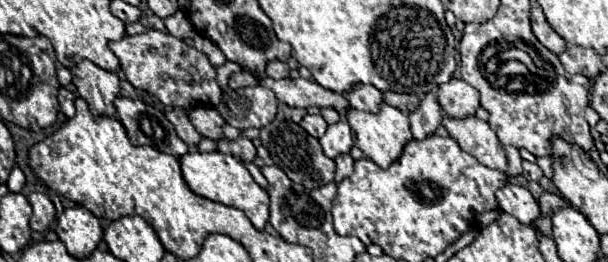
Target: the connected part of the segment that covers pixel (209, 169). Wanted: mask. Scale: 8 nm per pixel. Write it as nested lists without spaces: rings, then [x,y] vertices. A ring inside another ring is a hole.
[[[191,150],[191,152],[187,152],[185,156],[179,158],[179,164],[181,164],[183,180],[187,182],[187,186],[195,194],[199,194],[199,196],[203,196],[207,200],[225,204],[225,206],[239,208],[241,212],[247,214],[247,218],[251,220],[251,224],[257,230],[263,230],[263,226],[269,220],[269,194],[267,194],[267,190],[263,190],[253,180],[253,176],[249,174],[249,170],[239,160],[235,160],[231,154]]]

